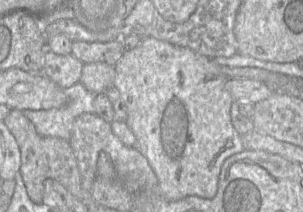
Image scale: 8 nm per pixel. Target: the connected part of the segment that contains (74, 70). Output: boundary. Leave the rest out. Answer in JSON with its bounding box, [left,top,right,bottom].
[43,49,83,89]

